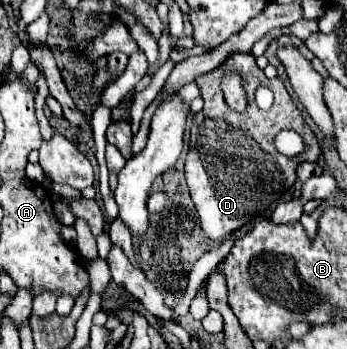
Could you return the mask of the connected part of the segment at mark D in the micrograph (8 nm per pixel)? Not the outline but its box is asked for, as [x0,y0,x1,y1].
[184,53,322,241]

